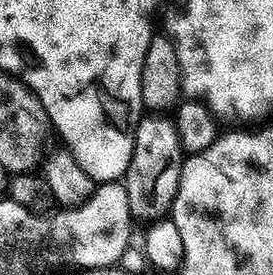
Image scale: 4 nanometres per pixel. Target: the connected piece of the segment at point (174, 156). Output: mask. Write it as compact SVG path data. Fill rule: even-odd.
M144 115L141 116L136 134L134 135L134 151L130 155L130 167L124 172L122 184L126 195L130 199L130 211L133 218L146 219L153 222L163 218L169 212L174 203L174 195L178 191L178 179L182 175L184 158L186 154L180 147L180 139L176 130L176 122L168 115Z

